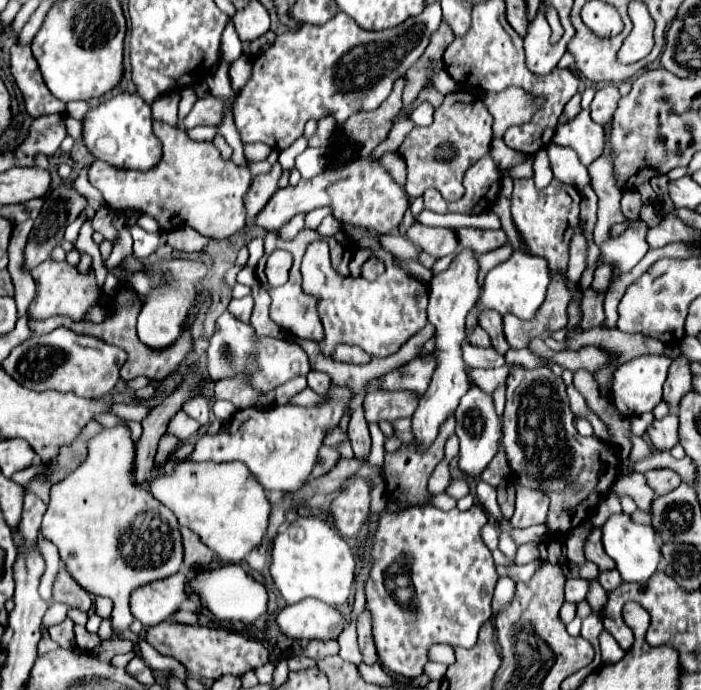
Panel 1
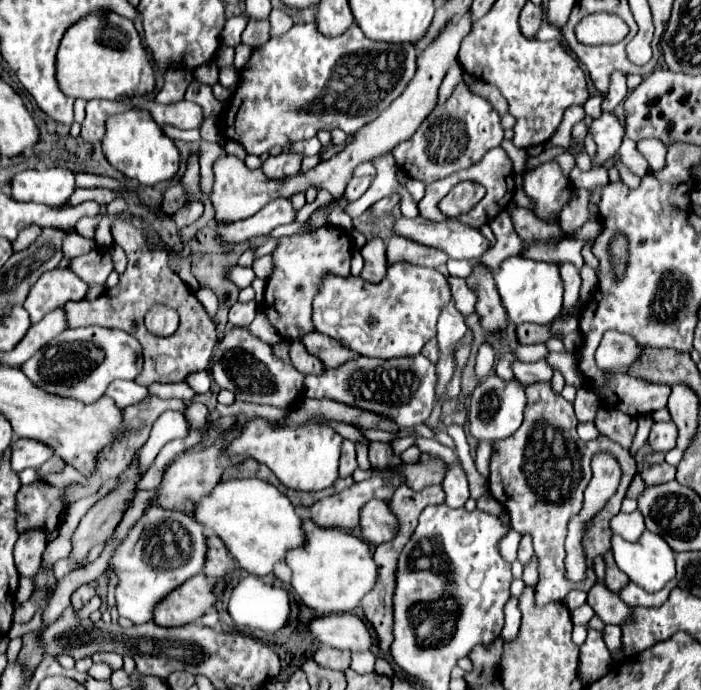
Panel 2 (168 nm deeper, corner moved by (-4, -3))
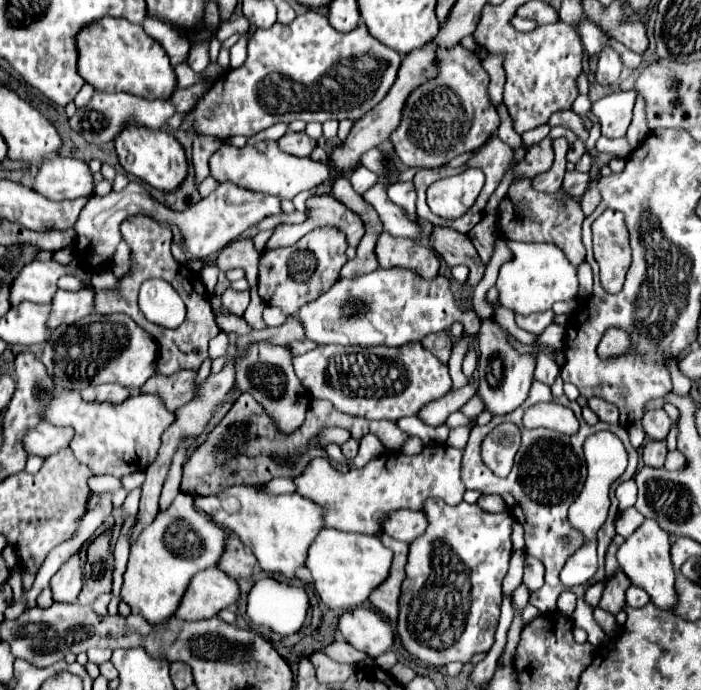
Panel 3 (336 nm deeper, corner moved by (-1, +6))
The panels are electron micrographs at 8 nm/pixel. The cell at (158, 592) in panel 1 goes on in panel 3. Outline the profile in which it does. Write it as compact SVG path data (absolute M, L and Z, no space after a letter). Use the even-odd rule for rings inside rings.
M218 567L206 569L190 581L188 591L176 611L176 617L186 621L216 617L222 609L240 599L240 587Z

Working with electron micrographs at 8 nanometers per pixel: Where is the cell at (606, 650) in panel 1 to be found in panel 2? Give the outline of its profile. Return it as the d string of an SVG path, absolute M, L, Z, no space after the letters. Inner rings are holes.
M605 626L603 640L605 640L605 644L611 652L619 652L621 650L621 630L619 630L619 626Z

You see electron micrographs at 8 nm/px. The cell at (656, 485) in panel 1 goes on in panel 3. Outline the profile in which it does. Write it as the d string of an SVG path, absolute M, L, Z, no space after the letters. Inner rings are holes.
M650 441L646 447L644 447L644 453L642 453L642 461L644 465L648 467L662 467L664 461L666 461L666 441Z

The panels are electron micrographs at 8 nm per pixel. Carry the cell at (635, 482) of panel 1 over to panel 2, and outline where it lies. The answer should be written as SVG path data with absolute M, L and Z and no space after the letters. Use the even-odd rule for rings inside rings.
M637 474L633 480L631 480L631 484L629 484L629 488L627 488L627 498L631 498L631 500L637 500L641 494L643 494L643 488L645 488L645 484L643 484L643 478Z

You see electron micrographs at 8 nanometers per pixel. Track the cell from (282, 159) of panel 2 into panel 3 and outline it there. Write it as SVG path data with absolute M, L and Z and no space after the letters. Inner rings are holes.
M304 131L302 133L286 133L284 137L278 139L278 145L282 151L296 155L296 157L310 157L310 153L318 147L316 139L308 137Z

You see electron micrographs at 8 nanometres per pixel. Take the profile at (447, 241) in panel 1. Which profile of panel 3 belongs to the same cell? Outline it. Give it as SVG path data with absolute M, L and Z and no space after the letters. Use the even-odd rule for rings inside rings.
M382 231L380 239L376 241L374 253L382 269L404 267L410 271L418 271L418 275L424 279L434 279L438 275L440 263L434 251L430 247L418 245L412 239L392 237L386 231Z

